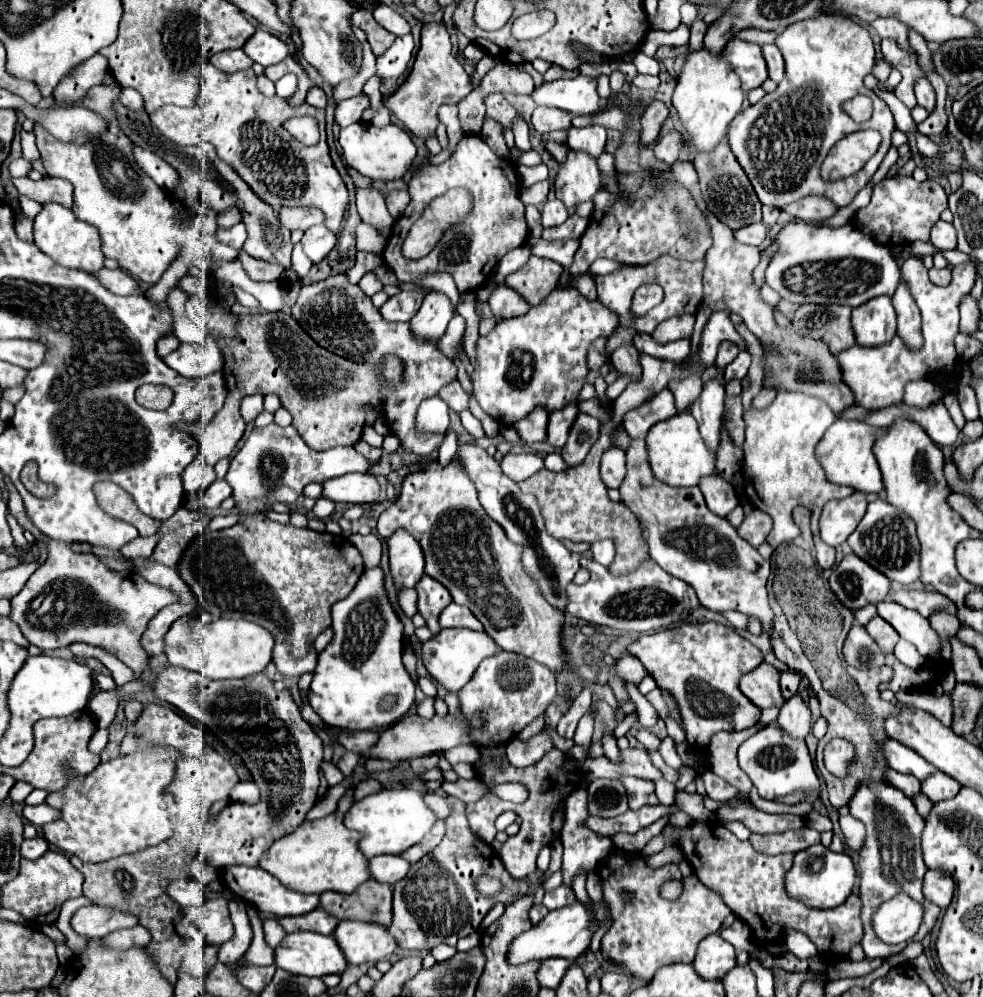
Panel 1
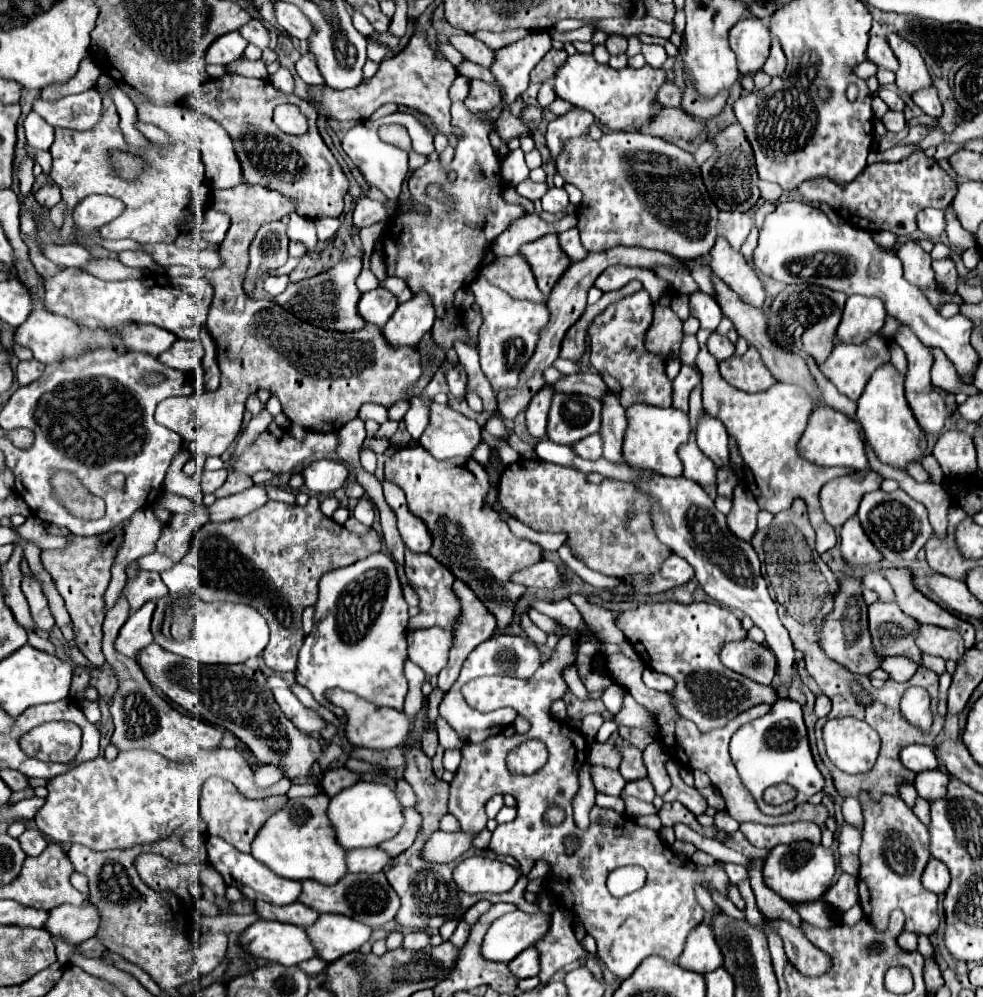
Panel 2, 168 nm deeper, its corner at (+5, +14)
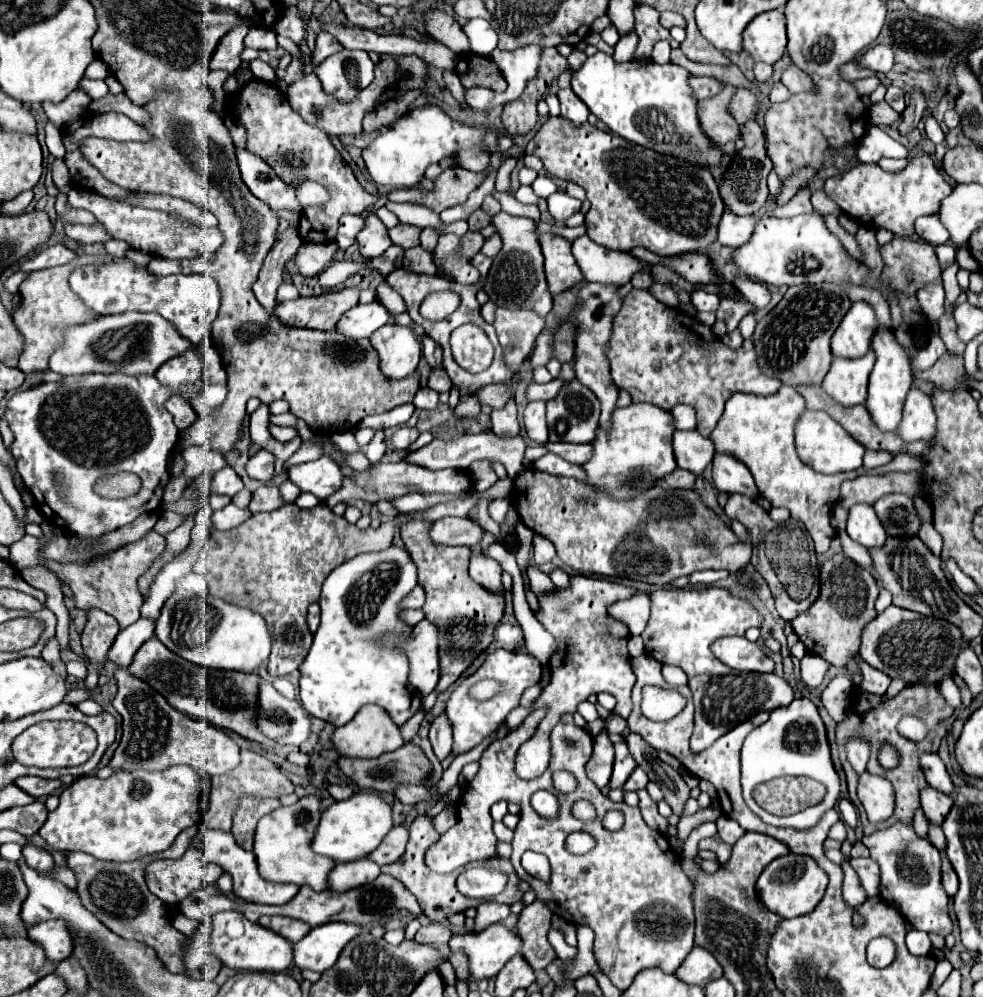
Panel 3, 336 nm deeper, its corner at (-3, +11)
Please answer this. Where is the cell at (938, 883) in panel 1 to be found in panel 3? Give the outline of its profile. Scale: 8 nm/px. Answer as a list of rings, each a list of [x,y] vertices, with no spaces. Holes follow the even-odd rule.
[[[942,857],[942,885],[944,885],[944,891],[954,897],[956,891],[958,891],[958,877],[956,877],[956,871],[952,869],[950,861],[946,857]]]

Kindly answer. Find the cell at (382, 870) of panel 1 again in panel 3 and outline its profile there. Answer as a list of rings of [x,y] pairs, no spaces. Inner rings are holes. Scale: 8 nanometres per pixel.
[[[364,857],[360,861],[348,861],[338,863],[330,871],[330,889],[334,891],[348,891],[356,885],[364,885],[368,881],[374,881],[380,875],[380,865],[376,865],[372,859]]]

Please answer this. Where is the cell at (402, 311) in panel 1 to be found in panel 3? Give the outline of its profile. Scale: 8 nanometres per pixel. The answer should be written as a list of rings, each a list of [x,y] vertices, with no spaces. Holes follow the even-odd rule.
[[[372,301],[366,305],[356,305],[344,313],[336,325],[338,333],[344,333],[350,339],[370,337],[376,329],[390,321],[390,311],[380,303]]]

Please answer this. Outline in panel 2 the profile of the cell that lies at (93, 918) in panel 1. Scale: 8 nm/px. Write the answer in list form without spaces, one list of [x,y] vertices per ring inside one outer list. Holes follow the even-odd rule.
[[[86,902],[86,906],[82,908],[64,904],[48,912],[44,930],[48,930],[56,938],[66,940],[72,946],[78,946],[80,942],[96,934],[98,924],[100,924],[100,918],[96,916],[96,908],[90,902]]]

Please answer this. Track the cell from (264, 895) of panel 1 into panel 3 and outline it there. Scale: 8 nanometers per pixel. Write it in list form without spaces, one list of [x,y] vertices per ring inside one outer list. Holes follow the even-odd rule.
[[[202,829],[202,843],[204,843],[204,857],[210,863],[218,863],[224,871],[228,871],[234,879],[234,895],[242,901],[248,903],[262,903],[262,905],[284,905],[290,899],[296,897],[296,893],[300,891],[298,885],[292,883],[270,883],[264,877],[260,877],[258,873],[258,863],[252,851],[244,851],[242,847],[236,845],[232,833],[226,831],[214,831],[214,829]]]

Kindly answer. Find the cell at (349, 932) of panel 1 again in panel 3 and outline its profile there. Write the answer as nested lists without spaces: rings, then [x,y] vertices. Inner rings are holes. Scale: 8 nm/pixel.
[[[324,923],[320,927],[314,927],[304,939],[294,945],[296,967],[320,973],[330,969],[340,957],[344,945],[348,945],[348,941],[356,939],[360,933],[364,933],[362,927],[348,923]]]

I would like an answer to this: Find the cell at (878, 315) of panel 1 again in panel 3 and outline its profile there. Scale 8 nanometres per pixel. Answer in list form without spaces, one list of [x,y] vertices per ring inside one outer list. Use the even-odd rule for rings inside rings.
[[[856,301],[844,315],[840,327],[832,335],[832,355],[862,357],[870,349],[870,341],[878,331],[878,317],[870,303]]]

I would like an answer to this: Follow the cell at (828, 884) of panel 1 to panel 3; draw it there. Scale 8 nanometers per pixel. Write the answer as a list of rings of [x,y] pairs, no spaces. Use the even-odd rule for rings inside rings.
[[[788,853],[780,859],[774,859],[764,869],[764,873],[760,875],[756,883],[758,895],[764,901],[764,905],[784,919],[792,919],[792,917],[810,913],[822,901],[826,887],[828,887],[828,875],[820,869],[820,865],[812,857],[796,855],[796,853]]]

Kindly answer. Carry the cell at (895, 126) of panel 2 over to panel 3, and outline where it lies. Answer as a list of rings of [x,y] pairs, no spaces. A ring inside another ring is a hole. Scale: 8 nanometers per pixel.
[[[882,101],[878,105],[872,105],[868,113],[870,113],[870,121],[874,125],[892,125],[892,123],[900,121],[900,113],[896,113],[886,101]]]

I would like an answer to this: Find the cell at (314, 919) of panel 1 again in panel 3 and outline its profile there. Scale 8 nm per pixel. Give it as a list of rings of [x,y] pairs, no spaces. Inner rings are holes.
[[[264,915],[264,917],[260,917],[258,921],[260,921],[260,925],[264,925],[264,927],[268,927],[268,929],[284,935],[284,937],[286,937],[288,941],[292,941],[292,943],[300,941],[300,939],[302,939],[304,935],[308,935],[310,929],[312,929],[308,923],[298,921],[298,919],[290,919],[290,917],[266,917],[266,915]]]

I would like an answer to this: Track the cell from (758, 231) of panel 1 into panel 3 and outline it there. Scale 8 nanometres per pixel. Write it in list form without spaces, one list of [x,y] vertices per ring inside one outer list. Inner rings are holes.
[[[726,209],[720,219],[720,227],[718,227],[718,243],[736,249],[736,247],[744,245],[744,241],[748,241],[748,237],[752,237],[754,227],[756,227],[754,215],[738,217]]]

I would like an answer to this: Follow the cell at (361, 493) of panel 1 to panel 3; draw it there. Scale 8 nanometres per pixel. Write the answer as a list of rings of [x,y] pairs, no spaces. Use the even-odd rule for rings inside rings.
[[[322,455],[316,461],[308,461],[308,463],[290,467],[288,477],[302,491],[316,495],[320,501],[324,501],[326,497],[336,493],[336,489],[340,489],[342,481],[344,481],[344,475],[342,475],[340,467],[336,465],[336,461],[326,455]]]

